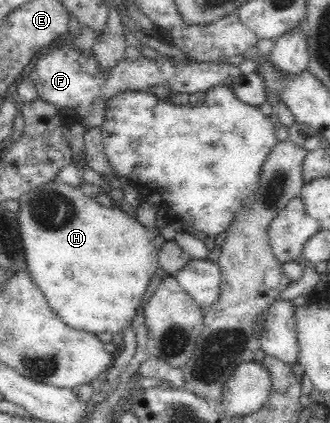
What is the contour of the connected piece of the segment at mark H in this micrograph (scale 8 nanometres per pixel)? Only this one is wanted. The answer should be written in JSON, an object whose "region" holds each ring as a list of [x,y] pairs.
{"region":[[[61,180],[34,188],[19,199],[19,231],[27,269],[52,311],[68,327],[93,334],[105,331],[113,335],[129,328],[142,308],[144,293],[159,269],[159,249],[154,246],[154,232],[138,223],[134,216],[114,206],[104,207],[92,198],[79,187]]]}

